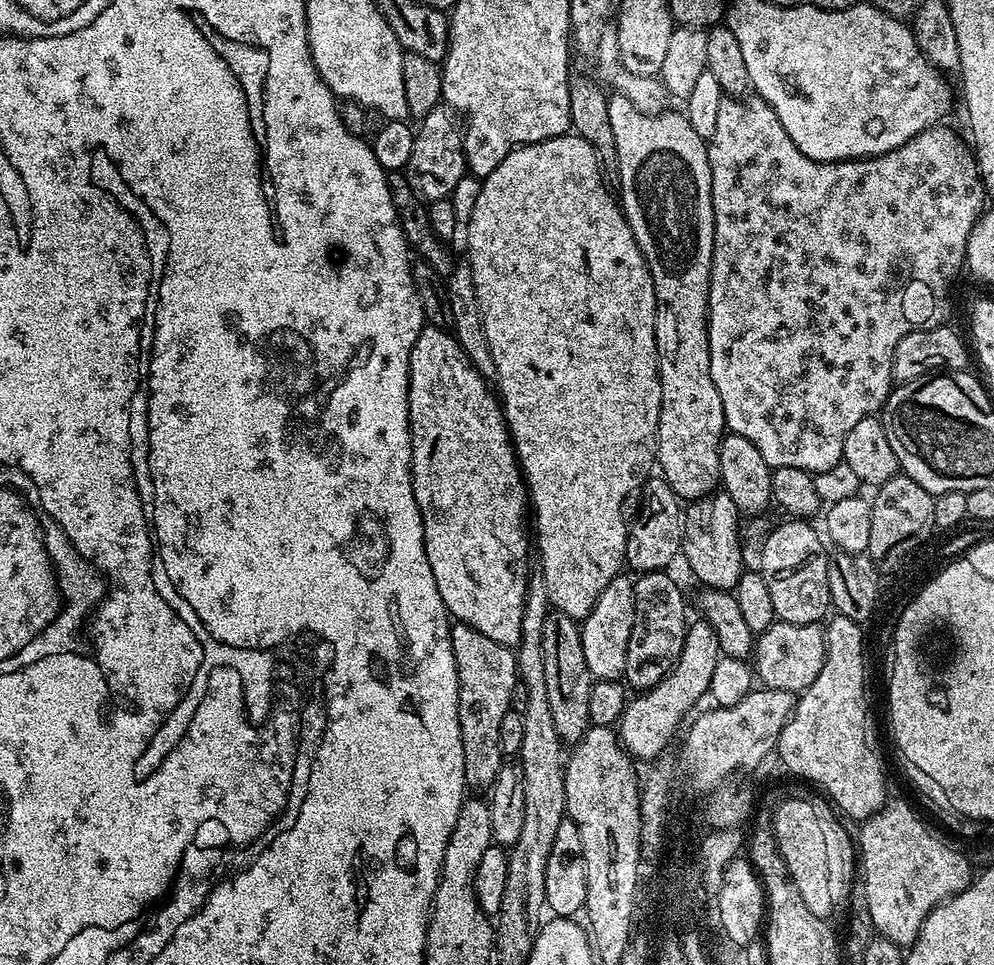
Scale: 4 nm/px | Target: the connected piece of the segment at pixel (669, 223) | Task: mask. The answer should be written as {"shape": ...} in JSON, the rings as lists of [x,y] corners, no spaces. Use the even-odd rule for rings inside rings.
{"shape":[[[612,94],[607,97],[610,127],[614,134],[614,146],[617,148],[618,174],[621,176],[621,186],[618,191],[618,203],[628,219],[630,230],[644,255],[644,264],[650,270],[654,290],[656,291],[656,359],[660,366],[660,385],[662,386],[662,406],[656,427],[656,454],[655,463],[658,465],[659,475],[674,490],[674,494],[681,501],[691,502],[701,500],[717,491],[720,483],[720,467],[718,466],[718,450],[720,438],[725,435],[724,411],[722,398],[718,398],[718,390],[714,386],[714,378],[710,378],[710,350],[708,349],[708,279],[712,269],[712,251],[714,250],[714,206],[712,205],[712,175],[708,161],[708,145],[698,134],[694,134],[694,126],[690,126],[687,115],[680,116],[672,110],[657,113],[656,116],[636,110],[629,99]]]}

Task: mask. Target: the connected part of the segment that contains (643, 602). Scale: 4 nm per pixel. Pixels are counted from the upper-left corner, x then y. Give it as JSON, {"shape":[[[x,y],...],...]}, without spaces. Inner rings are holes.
{"shape":[[[667,571],[663,572],[645,572],[643,575],[639,577],[638,583],[635,585],[635,590],[636,590],[636,606],[637,609],[644,610],[644,608],[664,608],[660,612],[660,616],[655,616],[654,613],[652,612],[644,612],[641,611],[635,618],[634,618],[634,630],[630,634],[630,646],[626,646],[626,662],[625,662],[625,668],[623,672],[623,679],[625,680],[625,683],[631,688],[631,686],[634,688],[633,691],[636,692],[643,692],[645,690],[651,689],[653,686],[657,685],[665,675],[670,671],[670,669],[673,667],[675,661],[679,658],[680,651],[683,648],[684,644],[684,635],[685,635],[685,625],[682,624],[672,624],[672,612],[668,608],[676,608],[679,606],[680,603],[683,602],[684,596],[682,593],[679,592],[678,589],[675,588],[674,585],[672,585],[672,580],[670,577],[668,577],[669,573]]]}

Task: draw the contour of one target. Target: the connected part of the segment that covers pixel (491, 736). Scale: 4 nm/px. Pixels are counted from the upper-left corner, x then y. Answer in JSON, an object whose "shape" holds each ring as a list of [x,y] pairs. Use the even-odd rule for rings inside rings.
{"shape":[[[459,622],[452,624],[452,650],[458,676],[458,726],[462,730],[464,783],[469,789],[488,790],[506,760],[500,753],[498,733],[502,731],[502,718],[511,709],[511,695],[518,685],[516,653]]]}

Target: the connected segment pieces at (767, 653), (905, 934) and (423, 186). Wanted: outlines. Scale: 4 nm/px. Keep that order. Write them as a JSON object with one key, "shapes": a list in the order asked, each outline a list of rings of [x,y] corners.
{"shapes":[[[[777,622],[770,625],[766,631],[759,633],[754,644],[752,666],[763,687],[798,694],[809,688],[814,679],[818,678],[825,654],[824,628],[819,623],[786,624]]],[[[894,800],[859,825],[858,868],[864,871],[862,883],[873,929],[885,940],[911,946],[930,913],[972,883],[974,864],[958,849],[943,844],[910,805]]],[[[444,106],[430,110],[430,114],[424,116],[418,124],[414,150],[410,154],[410,162],[406,169],[409,186],[425,202],[449,199],[465,174],[464,137],[457,117]]]]}

